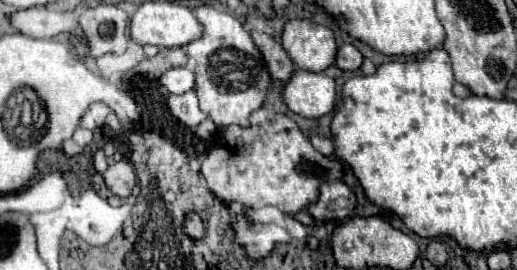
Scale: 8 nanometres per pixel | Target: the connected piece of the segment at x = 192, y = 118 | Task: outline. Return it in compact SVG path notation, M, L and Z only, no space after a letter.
M189 90L189 92L181 94L181 96L171 94L171 96L167 98L167 104L169 104L171 114L173 114L179 122L183 122L185 126L189 126L189 128L195 128L197 124L201 124L201 122L207 118L207 114L203 114L203 112L199 110L195 90Z

